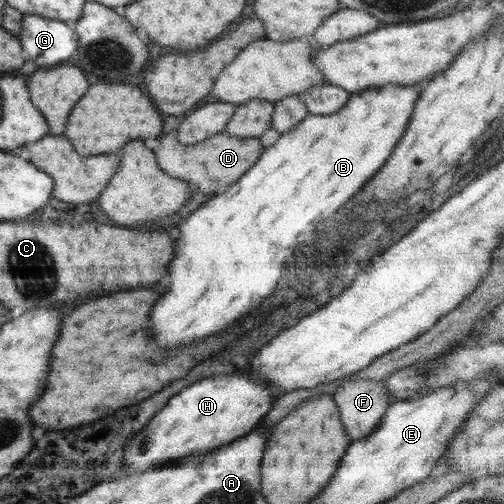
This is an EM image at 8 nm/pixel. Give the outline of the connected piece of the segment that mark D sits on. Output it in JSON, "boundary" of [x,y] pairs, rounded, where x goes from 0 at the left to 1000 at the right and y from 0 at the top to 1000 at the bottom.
{"boundary":[[[353,258],[319,268],[317,290],[306,296],[312,327],[337,349],[381,361],[401,385],[401,393],[413,393],[413,381],[429,381],[435,387],[470,359],[490,337],[506,325],[524,302],[524,286],[514,274],[484,274],[456,270],[448,262],[427,266],[405,282],[389,286],[357,286],[353,282]]]}

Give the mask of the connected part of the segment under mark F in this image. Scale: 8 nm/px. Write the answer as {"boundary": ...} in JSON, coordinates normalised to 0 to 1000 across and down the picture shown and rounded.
{"boundary":[[[742,752],[690,756],[663,776],[661,792],[696,877],[732,865],[778,802],[770,772]]]}

